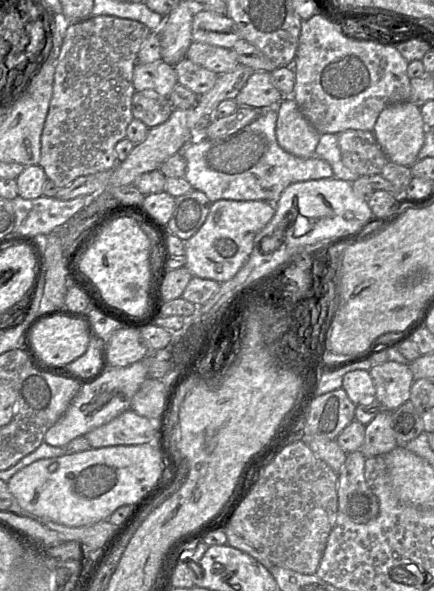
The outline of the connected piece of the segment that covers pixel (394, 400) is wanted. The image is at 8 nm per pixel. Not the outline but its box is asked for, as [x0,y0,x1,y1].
[369,361,415,412]

